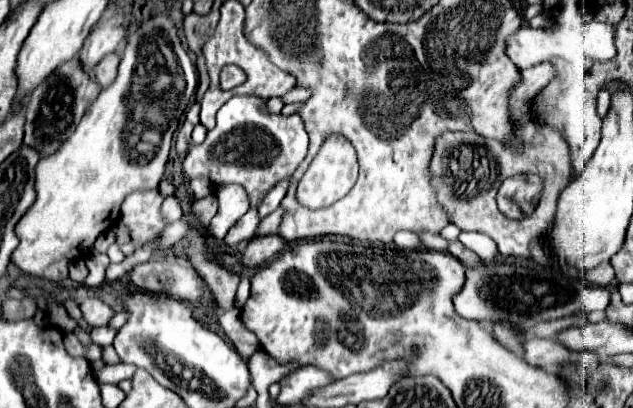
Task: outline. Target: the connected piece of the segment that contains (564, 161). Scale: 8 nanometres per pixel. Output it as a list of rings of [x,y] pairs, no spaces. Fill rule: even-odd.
[[[545,60],[533,68],[519,68],[521,80],[513,90],[509,90],[509,112],[511,112],[511,124],[513,124],[513,144],[525,146],[525,150],[515,152],[511,148],[505,148],[497,140],[481,138],[481,134],[473,132],[449,132],[441,134],[433,146],[433,158],[431,158],[431,178],[433,188],[437,190],[437,202],[449,214],[449,222],[453,222],[461,230],[475,230],[491,236],[497,242],[497,248],[503,256],[529,256],[529,244],[537,238],[541,238],[555,216],[557,210],[557,198],[561,190],[565,188],[569,174],[571,174],[571,158],[567,150],[567,142],[561,134],[553,132],[549,126],[535,126],[529,120],[527,104],[545,88],[551,78],[559,75],[559,71],[553,68],[551,60]],[[513,174],[539,174],[543,180],[543,192],[537,206],[537,214],[525,216],[521,220],[511,220],[503,216],[497,208],[495,196],[501,186],[501,182]]]

